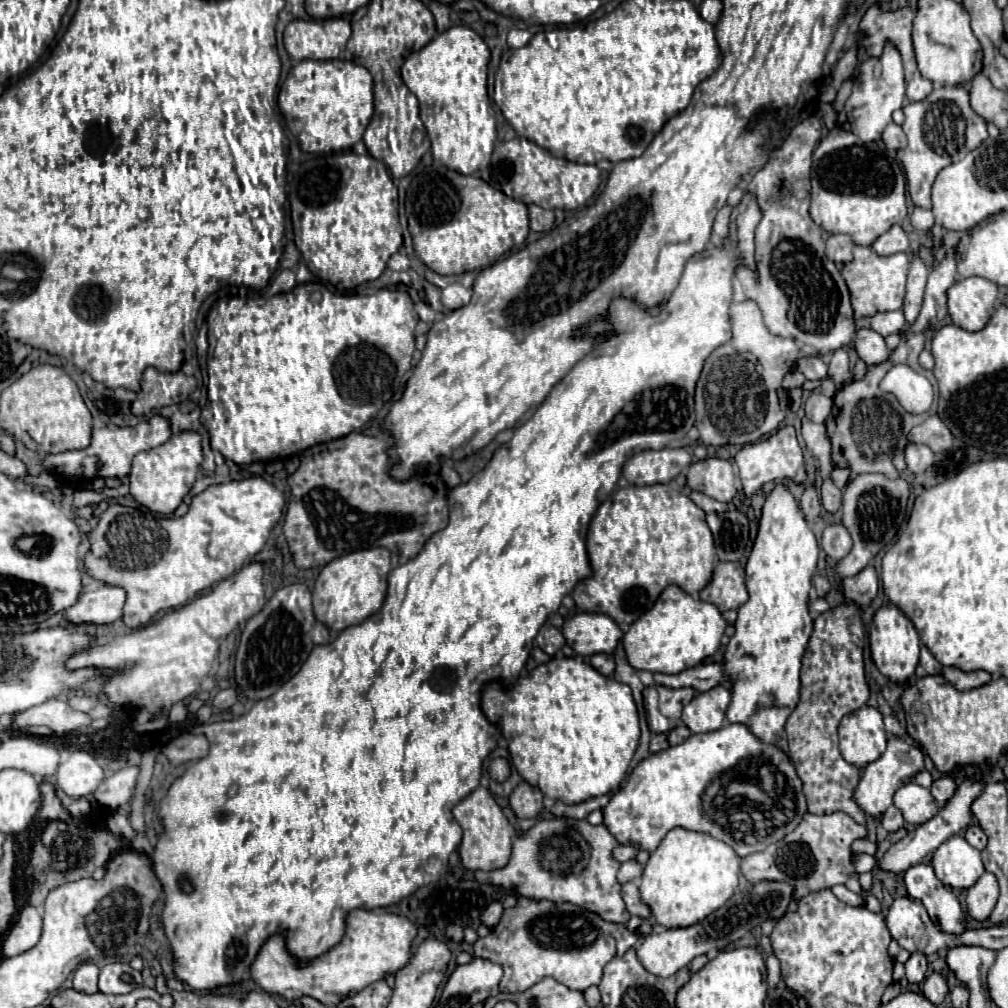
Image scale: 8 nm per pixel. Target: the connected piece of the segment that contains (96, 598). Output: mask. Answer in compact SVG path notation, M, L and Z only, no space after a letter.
M83 561L79 566L82 591L79 600L63 612L71 624L109 624L121 618L125 590L115 588L90 577Z

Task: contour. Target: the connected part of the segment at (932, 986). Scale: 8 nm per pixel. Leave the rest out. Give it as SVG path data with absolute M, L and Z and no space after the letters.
M931 972L925 982L923 982L923 994L933 1002L933 1004L943 1004L945 996L947 996L949 988L947 988L947 980L941 972Z

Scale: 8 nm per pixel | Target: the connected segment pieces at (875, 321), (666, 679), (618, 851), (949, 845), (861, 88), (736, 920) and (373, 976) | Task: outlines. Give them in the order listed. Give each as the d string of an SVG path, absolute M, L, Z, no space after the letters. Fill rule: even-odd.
M895 310L895 312L877 312L873 318L871 318L871 328L875 332L879 332L881 336L889 336L889 334L899 334L903 332L907 326L905 322L905 316L901 310Z
M699 664L695 668L683 670L679 674L653 674L655 684L667 686L667 688L693 688L697 692L707 692L713 686L721 684L723 680L727 680L723 668L719 664Z
M617 846L613 850L613 856L617 862L627 862L627 860L633 860L637 854L637 848L635 846Z
M951 836L935 850L933 868L945 886L957 890L971 888L985 872L981 852L975 850L963 836Z
M885 46L883 56L869 58L861 64L859 74L855 78L853 94L845 102L845 120L851 126L851 132L855 132L863 142L879 140L885 126L891 122L891 114L903 106L905 98L905 82L903 82L903 64L901 54L893 46Z
M757 882L749 884L745 890L735 892L725 906L709 914L703 922L689 926L689 928L677 928L677 930L663 930L661 934L651 934L647 936L639 946L637 946L637 958L647 968L647 972L655 976L673 976L677 970L685 968L695 956L707 954L709 950L723 950L727 944L743 938L747 932L751 932L755 926L761 926L767 918L779 920L785 916L789 904L793 902L793 888L791 884L783 882ZM727 930L727 936L725 936Z
M357 908L347 914L343 940L323 956L309 960L305 966L299 966L297 960L287 952L283 932L275 932L275 936L269 936L257 952L249 974L253 982L267 994L279 994L287 1000L311 996L323 1004L339 1004L343 998L355 996L355 992L363 990L367 984L389 978L407 966L411 958L411 940L415 934L415 926L403 916L385 908Z

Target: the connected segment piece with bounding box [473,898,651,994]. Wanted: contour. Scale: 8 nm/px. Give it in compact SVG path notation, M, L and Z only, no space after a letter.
M519 898L517 906L509 908L503 912L501 922L485 936L479 938L473 944L475 956L479 958L487 958L495 964L499 964L503 968L503 980L499 982L499 990L501 992L525 992L527 988L535 986L539 980L543 980L545 976L555 978L559 984L571 988L571 990L587 990L589 986L597 986L601 982L601 974L607 962L611 962L617 955L623 955L629 948L633 947L640 937L651 932L651 926L647 922L643 922L637 932L630 932L621 924L613 924L603 920L599 914L595 912L587 912L575 904L555 904L549 900L529 900L529 898Z

